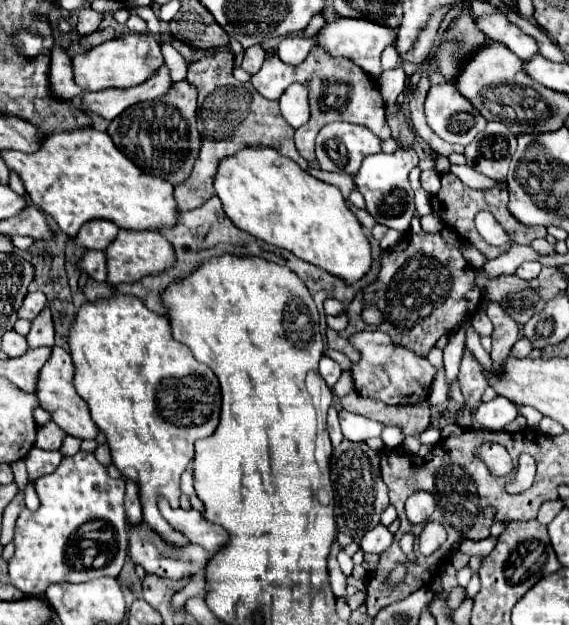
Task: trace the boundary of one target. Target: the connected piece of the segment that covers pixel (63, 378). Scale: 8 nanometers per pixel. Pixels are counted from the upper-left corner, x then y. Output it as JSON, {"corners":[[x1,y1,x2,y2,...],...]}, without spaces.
{"corners":[[54,346,52,348,52,356,50,360,44,364,44,368,40,370,40,380,38,380,38,400,40,400,40,406,52,414,52,420,70,436,76,436,80,440,88,440,88,438,96,438,100,434,98,426,92,422,90,418,90,410,88,410,88,404,78,396,76,388,74,388,74,362,72,362,72,356,64,350,64,348,58,348]]}

